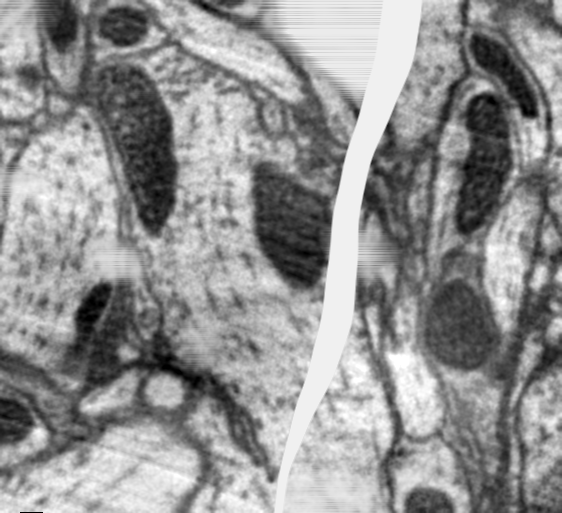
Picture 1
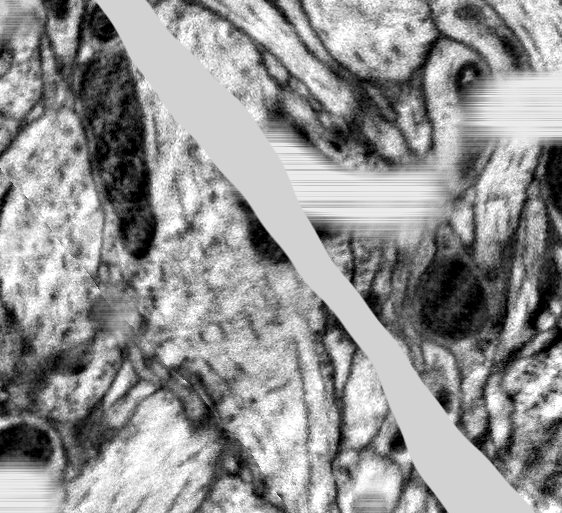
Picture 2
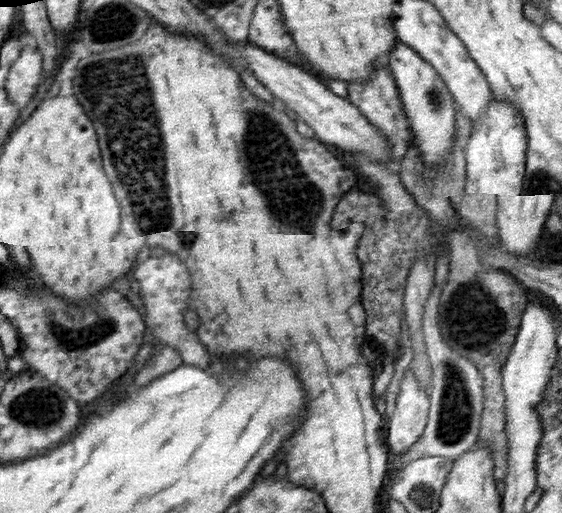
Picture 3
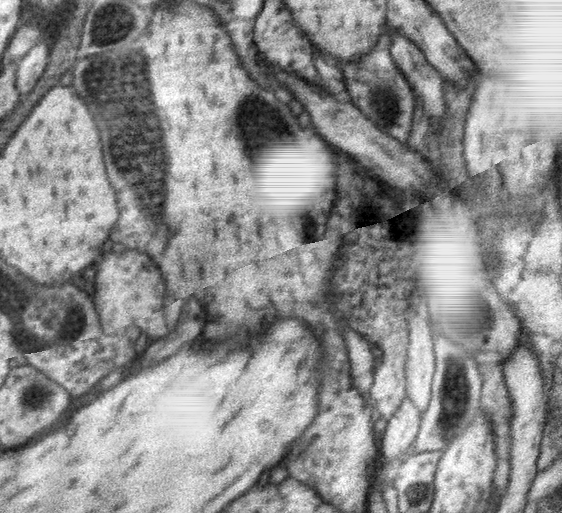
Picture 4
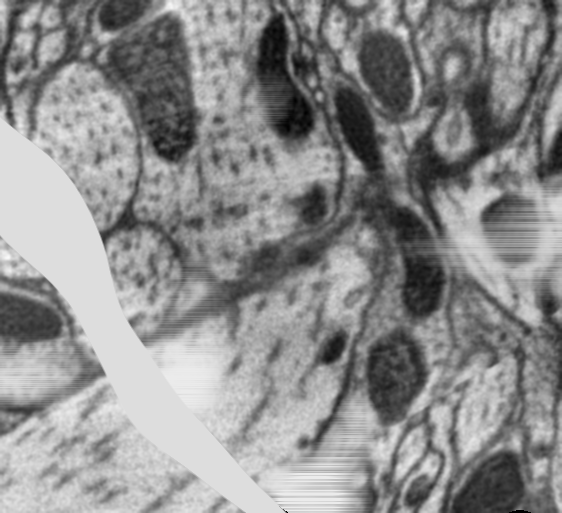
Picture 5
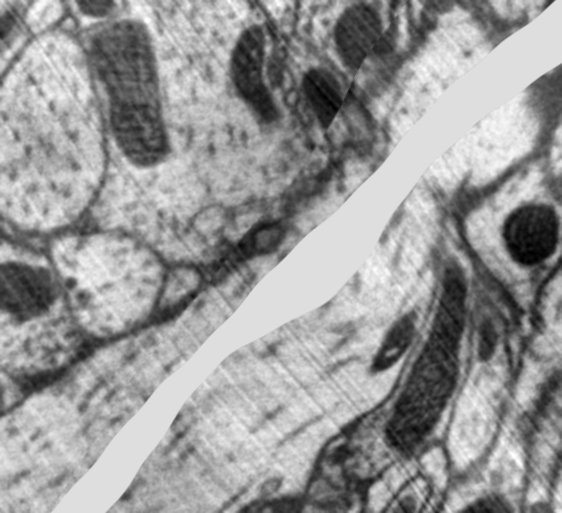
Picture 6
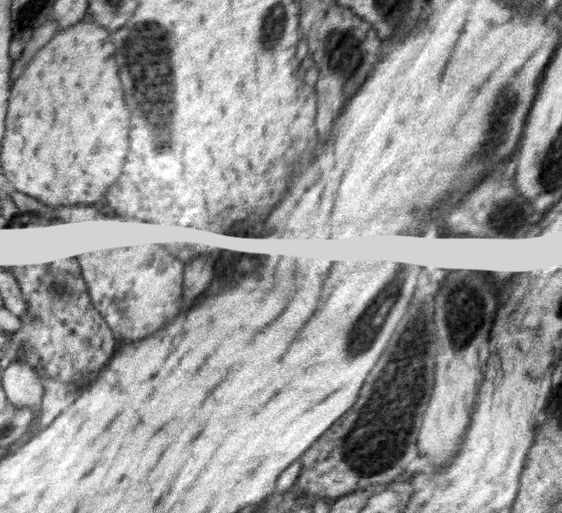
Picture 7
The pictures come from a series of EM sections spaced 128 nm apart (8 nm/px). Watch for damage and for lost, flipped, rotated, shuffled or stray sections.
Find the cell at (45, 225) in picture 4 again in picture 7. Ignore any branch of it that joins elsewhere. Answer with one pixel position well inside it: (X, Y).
(65, 126)

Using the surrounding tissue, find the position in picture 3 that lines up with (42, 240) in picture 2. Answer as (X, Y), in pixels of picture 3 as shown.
(34, 214)

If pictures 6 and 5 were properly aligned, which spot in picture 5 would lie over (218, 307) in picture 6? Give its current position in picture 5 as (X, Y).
(221, 321)

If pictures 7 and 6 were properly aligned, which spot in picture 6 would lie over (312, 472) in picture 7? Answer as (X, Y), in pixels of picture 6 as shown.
(348, 456)

